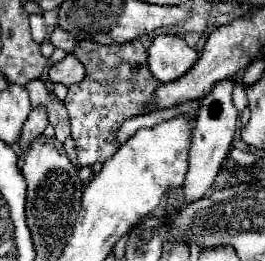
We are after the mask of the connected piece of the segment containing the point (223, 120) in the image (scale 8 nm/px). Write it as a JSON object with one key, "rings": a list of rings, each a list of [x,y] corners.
{"rings":[[[227,78],[227,80],[219,80],[201,100],[199,100],[199,110],[197,110],[197,118],[195,118],[195,134],[193,134],[193,144],[189,150],[189,172],[185,178],[185,198],[187,204],[195,202],[199,198],[203,198],[209,190],[209,186],[213,184],[221,162],[225,160],[225,156],[229,154],[235,130],[237,130],[237,108],[233,106],[233,88],[235,88],[235,78]]]}

